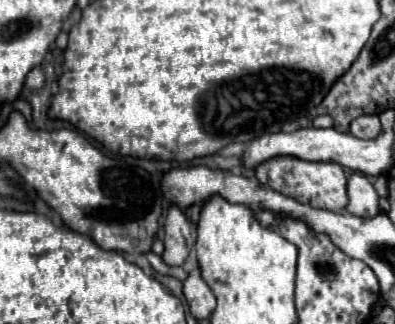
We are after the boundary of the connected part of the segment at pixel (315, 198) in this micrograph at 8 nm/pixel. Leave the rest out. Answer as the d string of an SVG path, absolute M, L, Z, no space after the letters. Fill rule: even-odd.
M275 156L271 160L261 162L257 168L257 178L261 184L299 200L301 204L313 206L313 208L323 208L323 210L343 210L347 206L347 176L343 168L335 162L307 162L295 156Z

